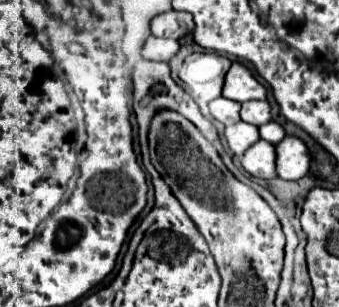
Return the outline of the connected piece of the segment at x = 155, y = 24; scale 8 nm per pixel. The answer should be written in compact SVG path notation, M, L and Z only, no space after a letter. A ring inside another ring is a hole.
M184 11L160 13L152 19L150 25L152 25L154 37L168 37L168 39L180 39L194 29L192 15L184 13Z

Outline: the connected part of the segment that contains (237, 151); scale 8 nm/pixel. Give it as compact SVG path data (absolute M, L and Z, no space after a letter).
M244 121L226 127L224 135L226 135L226 141L228 141L230 151L232 151L234 155L238 155L238 157L240 157L250 145L254 145L254 143L260 139L258 127L248 125L248 123L244 123Z

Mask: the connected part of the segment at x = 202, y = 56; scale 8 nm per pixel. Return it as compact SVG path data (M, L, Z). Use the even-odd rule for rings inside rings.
M192 53L184 59L178 77L188 87L192 99L202 105L220 97L230 65L232 61L218 53Z

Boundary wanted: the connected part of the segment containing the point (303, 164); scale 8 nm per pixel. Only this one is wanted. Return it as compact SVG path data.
M284 137L276 145L276 173L280 179L298 181L310 169L308 147L298 137Z

